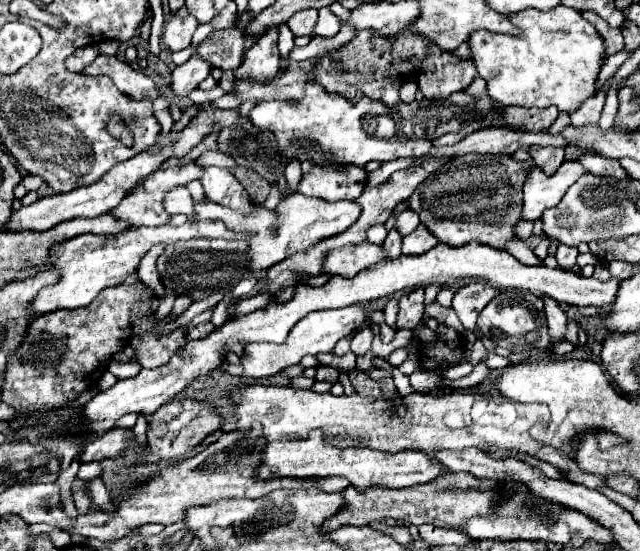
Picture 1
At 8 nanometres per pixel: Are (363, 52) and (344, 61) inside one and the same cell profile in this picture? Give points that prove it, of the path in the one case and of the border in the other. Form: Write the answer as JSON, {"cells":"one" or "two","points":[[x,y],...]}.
{"cells":"one","points":[[353,61]]}

